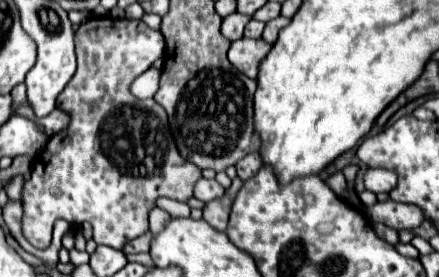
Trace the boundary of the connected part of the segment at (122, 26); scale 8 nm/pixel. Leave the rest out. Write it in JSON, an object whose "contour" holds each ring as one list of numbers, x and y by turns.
{"contour":[[104,16,104,18,92,18,90,22,82,24,76,32,76,56,78,56,78,70,76,70,76,84,68,84,62,94,60,94,60,100,58,100,58,108,68,112,70,114,70,124,64,132,60,132,60,144,50,144,44,148,42,152,42,158,34,164,34,170,32,170,32,178,24,184,24,190,22,190,22,208,24,208,24,216,22,216,22,234,24,238,34,244,36,248,48,248,50,244,50,238,52,238,52,226,54,226,54,220,58,218,64,218,68,220,72,226,76,224,82,224,82,222,88,222,92,224,92,230,94,230,94,240,96,244,106,244,106,246,112,246,112,248,118,248,122,250,124,246,124,240,132,240,140,234,144,234,148,230,148,214,150,210,156,206,156,200,158,198,172,198,172,200,178,200,178,202,188,202,194,194,194,184,202,178,202,170,192,164,190,160,182,158,178,148,176,148,176,142,174,138,170,136,170,130,168,130,168,114,166,110,154,102,154,106,138,106,138,98,132,96,130,92,130,84,134,82,134,78,138,78,142,72,146,72,158,58,164,56,164,36,156,30,150,30,144,22,136,22,136,20,128,20,128,18,122,18,120,22,110,18,110,16]]}

